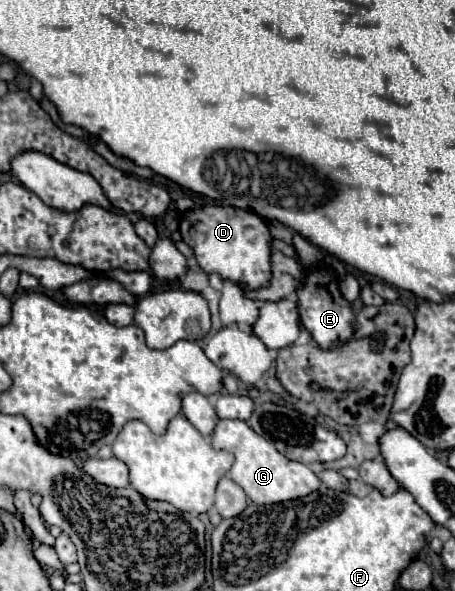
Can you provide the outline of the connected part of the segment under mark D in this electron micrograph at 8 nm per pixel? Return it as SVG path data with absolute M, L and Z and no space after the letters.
M204 205L202 209L188 211L180 223L180 233L184 235L184 243L188 243L194 249L194 255L200 263L200 267L206 273L218 273L224 279L230 279L234 283L244 283L250 289L266 287L270 281L270 231L262 217L258 217L252 211L234 209L228 205Z

